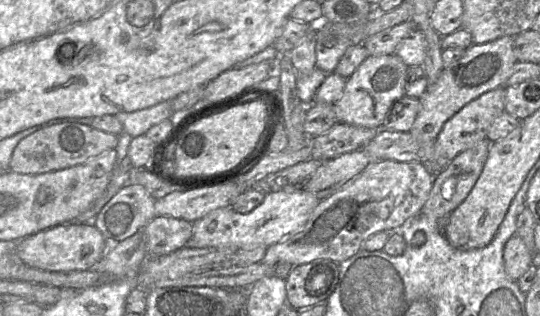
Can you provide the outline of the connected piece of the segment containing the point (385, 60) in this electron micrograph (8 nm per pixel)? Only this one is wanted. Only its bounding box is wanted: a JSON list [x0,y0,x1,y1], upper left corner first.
[333,53,407,129]

